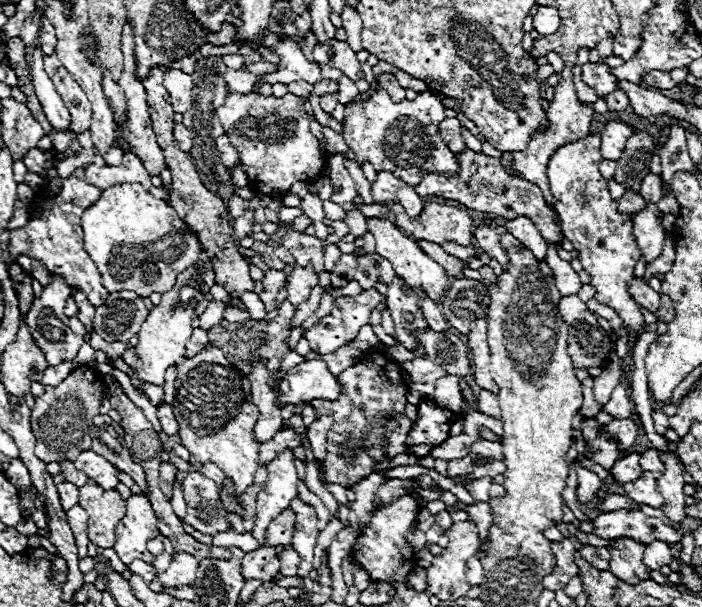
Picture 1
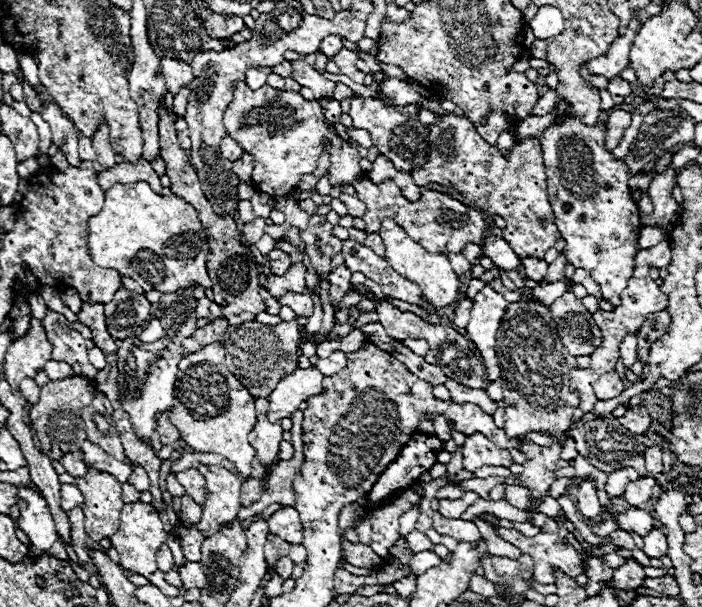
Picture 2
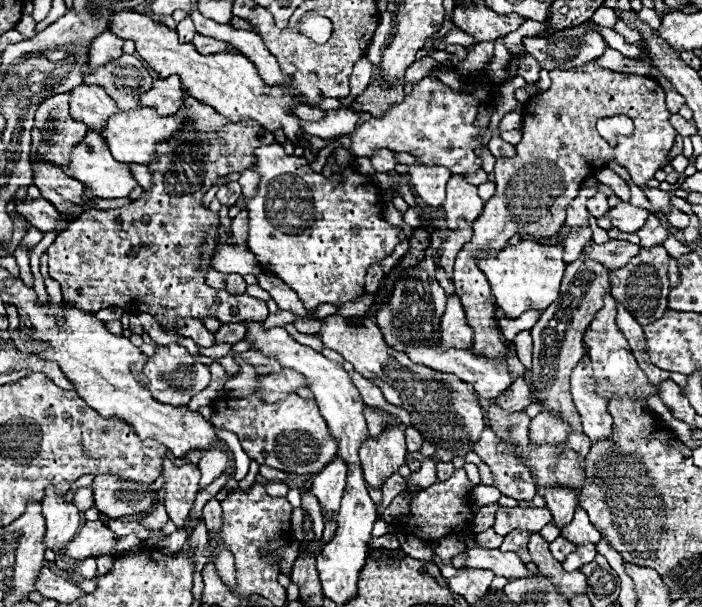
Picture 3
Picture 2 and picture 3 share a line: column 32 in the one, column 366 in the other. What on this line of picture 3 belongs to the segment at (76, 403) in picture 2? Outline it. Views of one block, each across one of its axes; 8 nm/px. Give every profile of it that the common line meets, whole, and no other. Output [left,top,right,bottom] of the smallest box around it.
[364,406,400,438]

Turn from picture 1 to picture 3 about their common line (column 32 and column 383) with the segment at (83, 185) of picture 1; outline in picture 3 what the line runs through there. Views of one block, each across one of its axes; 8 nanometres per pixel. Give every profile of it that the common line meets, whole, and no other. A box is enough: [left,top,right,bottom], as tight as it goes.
[246,142,400,310]

